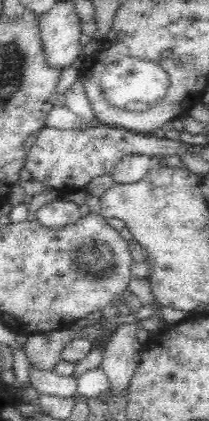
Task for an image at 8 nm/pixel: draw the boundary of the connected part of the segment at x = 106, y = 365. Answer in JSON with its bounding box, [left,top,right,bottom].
[101,324,144,402]

